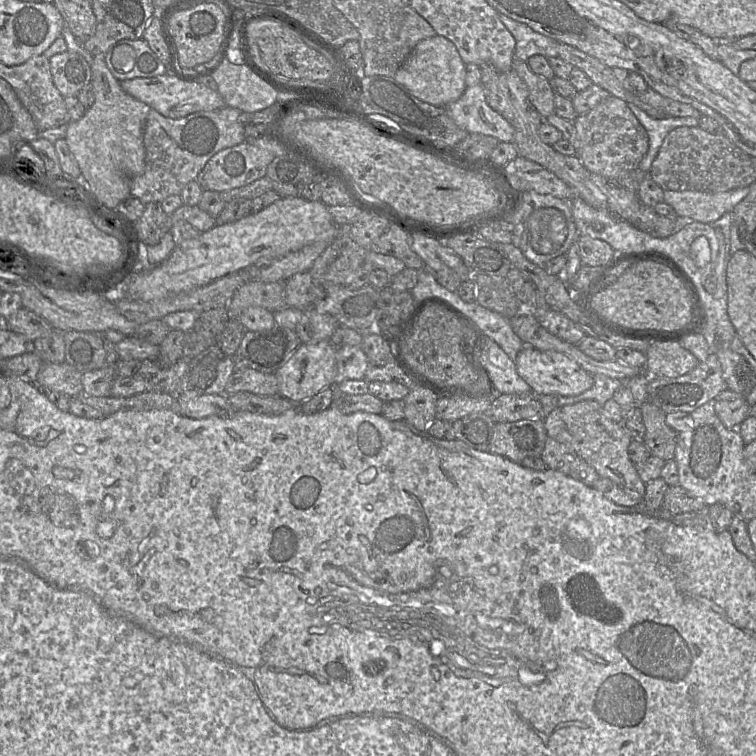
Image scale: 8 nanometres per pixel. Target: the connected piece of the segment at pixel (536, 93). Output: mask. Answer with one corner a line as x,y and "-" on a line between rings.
513,60
512,69
526,85
529,97
542,118
555,113
554,95
549,80
534,73
526,61

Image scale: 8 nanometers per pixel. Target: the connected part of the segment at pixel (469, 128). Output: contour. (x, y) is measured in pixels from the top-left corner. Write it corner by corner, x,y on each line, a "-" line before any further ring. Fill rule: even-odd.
481,83
467,87
458,100
445,106
445,110
468,133
492,136
500,142
513,142
514,128
488,105

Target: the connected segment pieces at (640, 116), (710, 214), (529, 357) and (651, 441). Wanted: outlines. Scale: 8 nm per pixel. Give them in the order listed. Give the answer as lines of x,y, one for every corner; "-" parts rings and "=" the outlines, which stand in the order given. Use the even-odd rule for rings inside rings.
627,103
629,109
646,129
649,136
649,149
645,157
639,164
639,169
643,172
649,172
659,149
667,134
675,128
681,126
699,126
699,119
694,117
673,117
668,116
663,119
656,119
649,116
642,109
633,103
=
749,187
737,188
725,192
709,191
664,191
664,202
673,207
679,217
689,217
701,223
717,221
723,214
731,212
749,193
=
525,345
514,360
520,377
530,386
535,395
573,396
589,390
593,384
593,375
584,370
576,361
567,355
553,351
541,351
=
649,401
641,404
640,410
645,424
643,441
650,455
664,461
674,459
677,434
666,424
666,413

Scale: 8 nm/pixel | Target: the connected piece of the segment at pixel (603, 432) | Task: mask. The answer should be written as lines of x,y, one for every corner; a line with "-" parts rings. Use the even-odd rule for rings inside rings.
583,400
575,404
554,409
544,418
544,428
550,437
570,449
588,463
601,478
607,478
625,491
633,491
643,497
646,483
638,475
636,466
628,456
632,437
622,423
608,419
602,405
594,400

